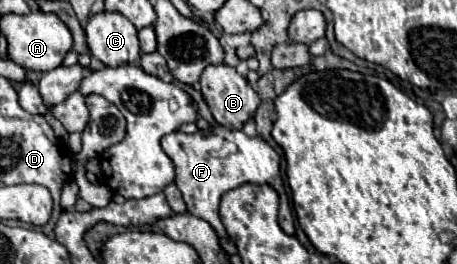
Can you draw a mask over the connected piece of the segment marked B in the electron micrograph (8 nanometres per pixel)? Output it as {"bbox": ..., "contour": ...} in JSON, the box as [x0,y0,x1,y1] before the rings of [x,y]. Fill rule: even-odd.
{"bbox":[201,64,261,130],"contour":[[[219,64],[219,66],[207,66],[201,74],[201,94],[213,114],[213,118],[217,120],[217,124],[229,128],[229,130],[241,130],[243,124],[253,118],[257,106],[261,104],[257,92],[249,86],[249,82],[237,74],[235,68],[227,66],[227,64]]]}

